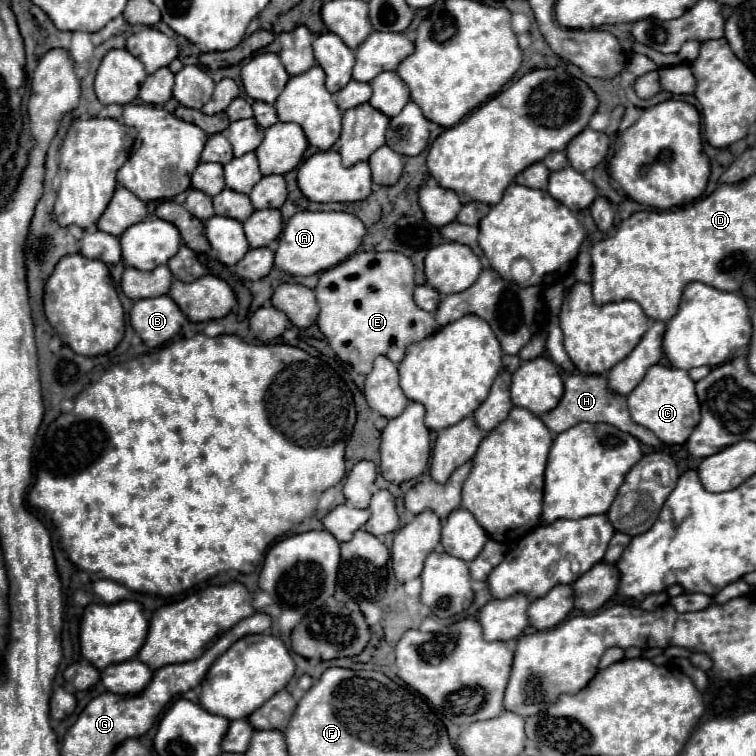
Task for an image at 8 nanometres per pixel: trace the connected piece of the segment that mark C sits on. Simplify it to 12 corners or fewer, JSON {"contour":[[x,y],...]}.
{"contour":[[651,366],[627,396],[633,422],[667,446],[699,422],[685,370]]}

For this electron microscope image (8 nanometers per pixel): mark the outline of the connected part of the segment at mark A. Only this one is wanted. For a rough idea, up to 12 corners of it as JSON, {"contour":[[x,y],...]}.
{"contour":[[297,212],[275,267],[311,276],[349,258],[365,234],[347,212]]}

